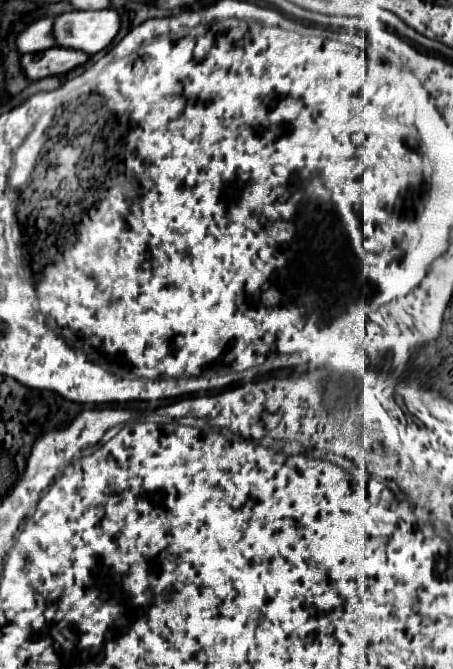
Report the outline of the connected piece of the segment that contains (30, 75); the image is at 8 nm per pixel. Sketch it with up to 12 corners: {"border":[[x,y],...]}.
{"border":[[52,47],[22,55],[26,79],[68,73],[88,61],[82,51]]}

